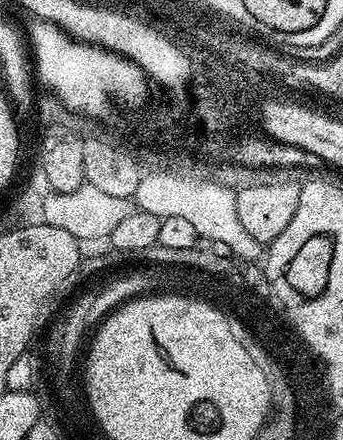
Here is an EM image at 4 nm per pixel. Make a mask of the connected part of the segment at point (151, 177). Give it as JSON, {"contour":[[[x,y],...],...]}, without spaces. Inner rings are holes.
{"contour":[[[153,169],[149,174],[148,172],[141,173],[134,202],[139,209],[150,212],[161,219],[170,216],[182,216],[186,220],[204,218],[203,233],[207,237],[209,234],[213,243],[218,244],[220,239],[224,238],[219,244],[221,247],[232,242],[232,247],[236,246],[236,251],[244,250],[244,254],[252,254],[252,242],[248,242],[250,232],[246,232],[246,228],[242,228],[238,220],[236,191],[223,187],[222,184],[196,186],[196,182],[184,182],[184,178],[160,178],[160,169]]]}

